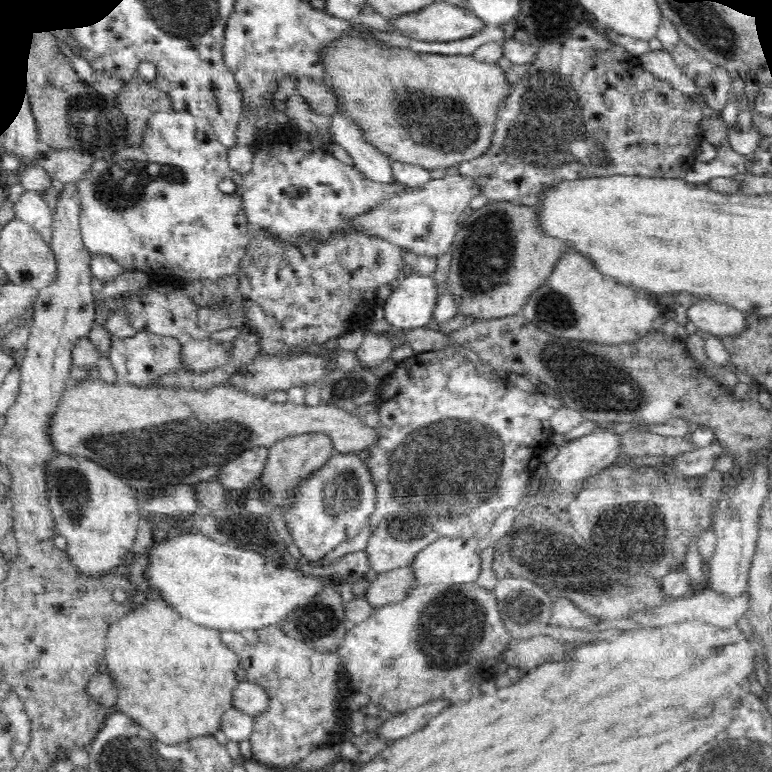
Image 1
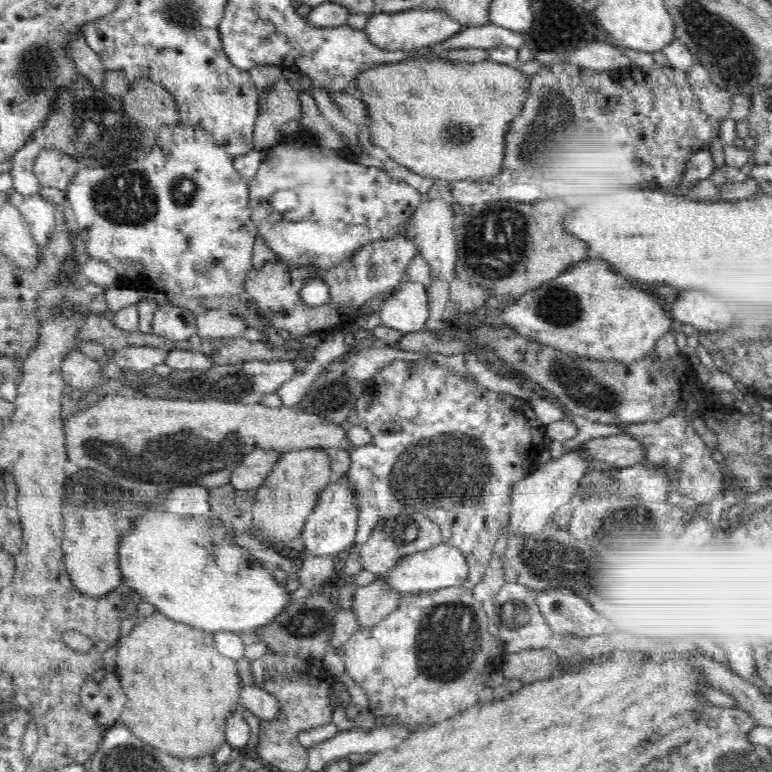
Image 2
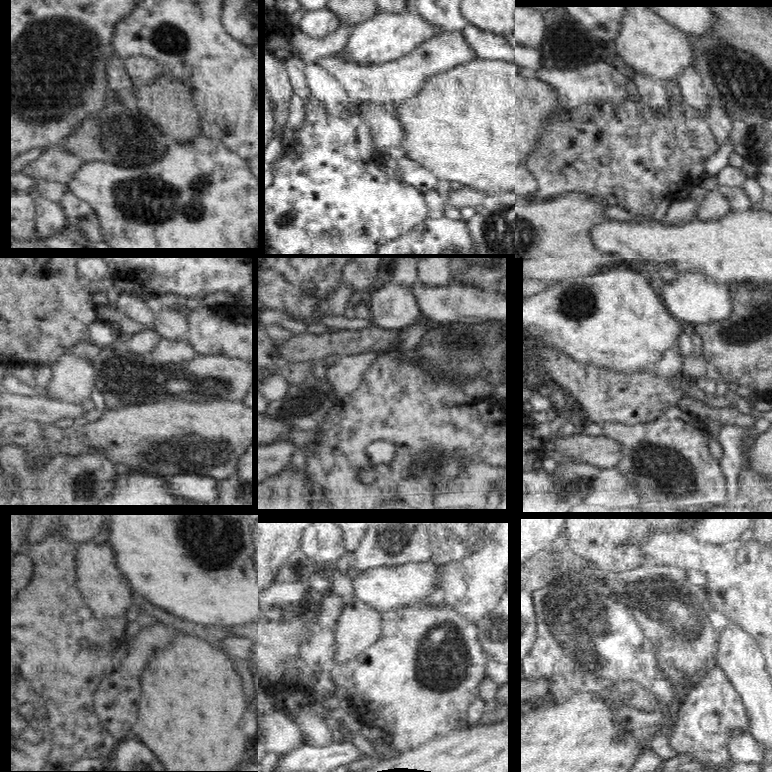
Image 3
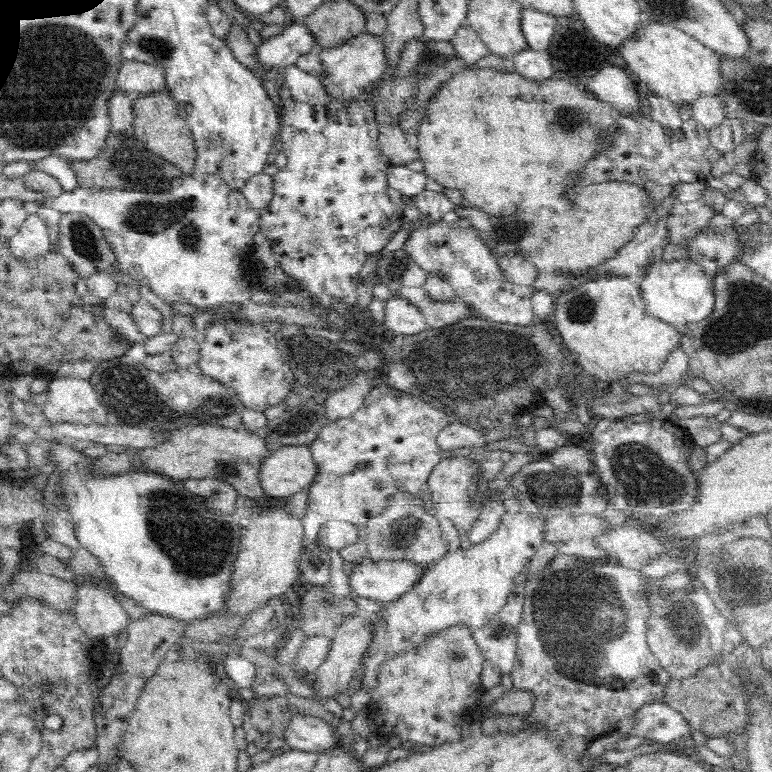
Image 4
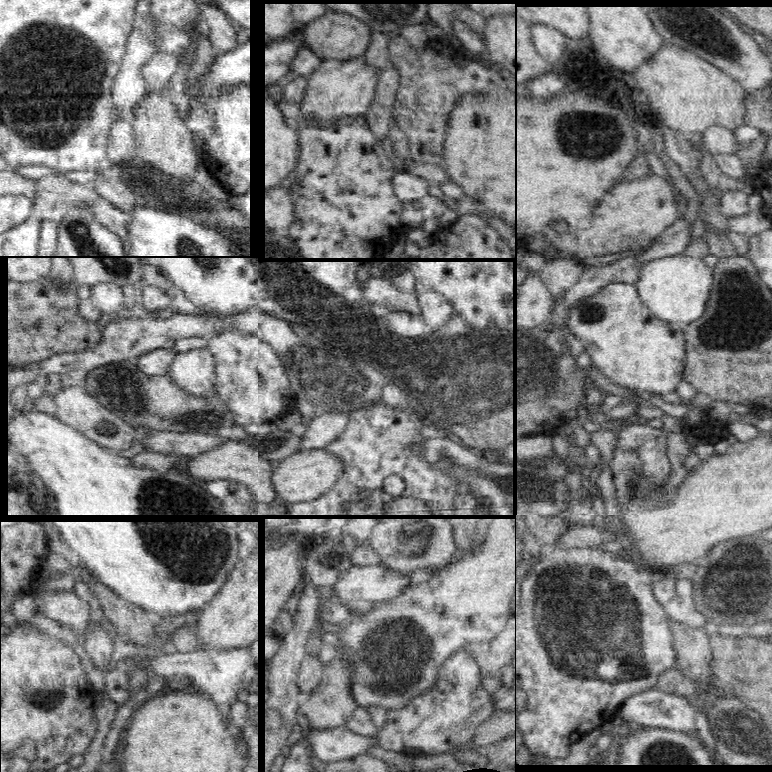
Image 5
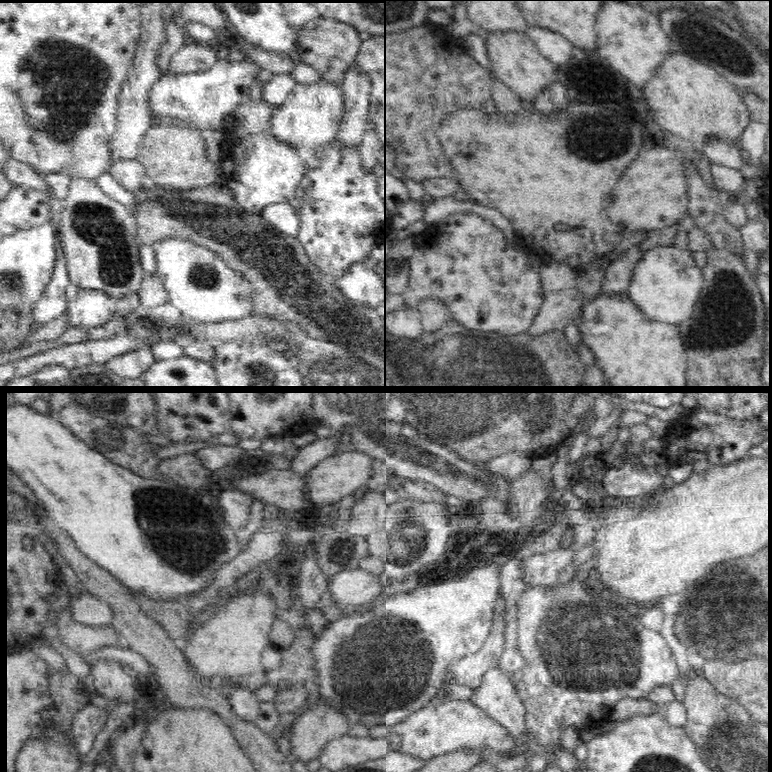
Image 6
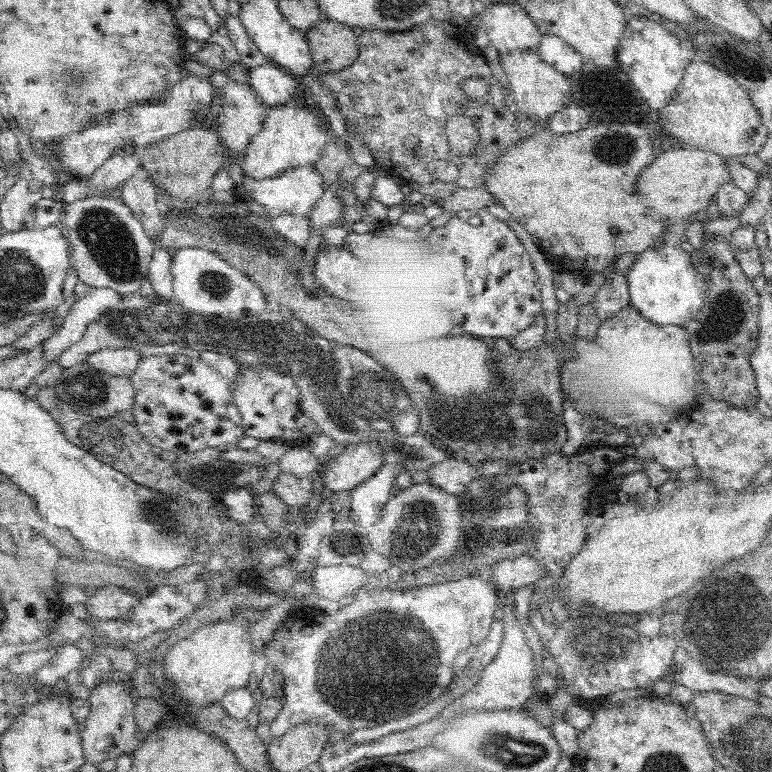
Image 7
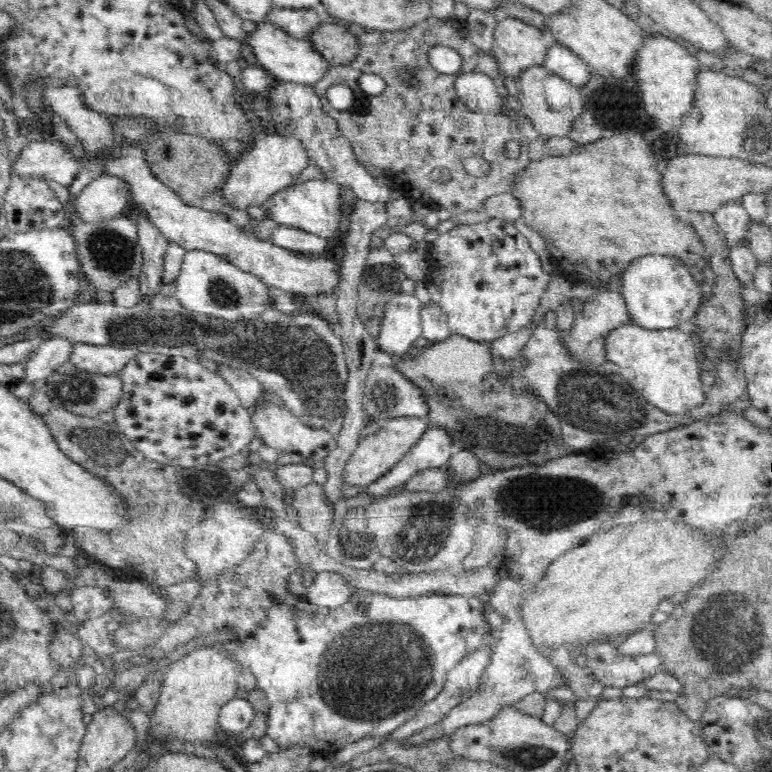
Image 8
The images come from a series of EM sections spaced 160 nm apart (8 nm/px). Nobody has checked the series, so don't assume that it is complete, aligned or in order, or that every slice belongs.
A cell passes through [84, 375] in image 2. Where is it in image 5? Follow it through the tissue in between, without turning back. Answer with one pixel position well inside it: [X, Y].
[76, 408]

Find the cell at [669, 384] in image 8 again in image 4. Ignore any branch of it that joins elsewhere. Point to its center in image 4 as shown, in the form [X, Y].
[605, 322]

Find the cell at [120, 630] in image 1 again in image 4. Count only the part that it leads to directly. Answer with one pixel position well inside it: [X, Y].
[180, 738]

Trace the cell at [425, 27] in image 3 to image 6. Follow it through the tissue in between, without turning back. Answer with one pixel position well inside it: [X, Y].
[311, 117]

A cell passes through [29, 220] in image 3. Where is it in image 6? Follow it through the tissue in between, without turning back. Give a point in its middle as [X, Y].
[23, 208]

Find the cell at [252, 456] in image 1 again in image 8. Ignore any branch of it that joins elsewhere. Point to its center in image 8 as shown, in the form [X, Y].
[375, 456]

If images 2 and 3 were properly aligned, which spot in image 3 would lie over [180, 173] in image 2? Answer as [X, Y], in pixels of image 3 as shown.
[190, 163]

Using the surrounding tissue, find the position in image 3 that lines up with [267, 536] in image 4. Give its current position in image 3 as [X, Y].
[260, 543]

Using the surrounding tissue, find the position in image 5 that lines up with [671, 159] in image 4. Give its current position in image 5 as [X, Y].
[673, 165]

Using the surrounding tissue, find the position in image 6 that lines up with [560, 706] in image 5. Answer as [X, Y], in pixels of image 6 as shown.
[555, 721]

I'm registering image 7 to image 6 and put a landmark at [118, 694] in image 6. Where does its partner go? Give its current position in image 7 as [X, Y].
[111, 688]

